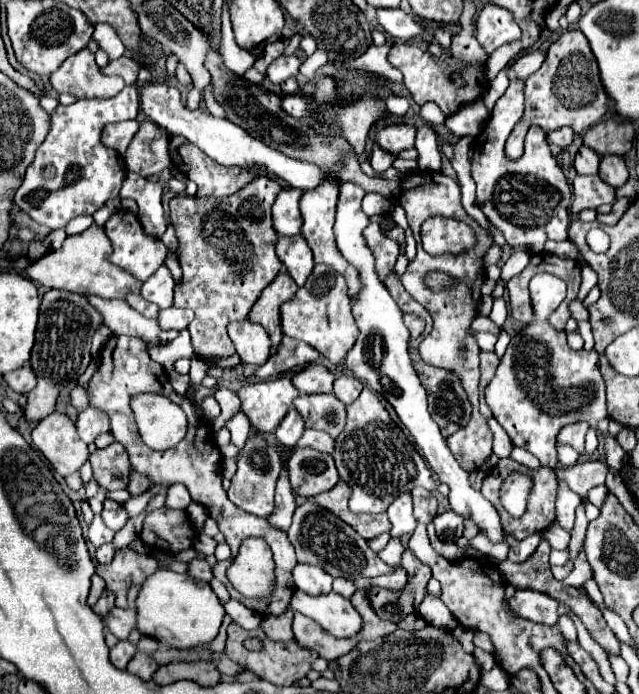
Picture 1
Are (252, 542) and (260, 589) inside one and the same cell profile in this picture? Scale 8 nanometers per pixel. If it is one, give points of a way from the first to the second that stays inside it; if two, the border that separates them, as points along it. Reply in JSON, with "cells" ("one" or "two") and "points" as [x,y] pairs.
{"cells":"one","points":[[257,566]]}

